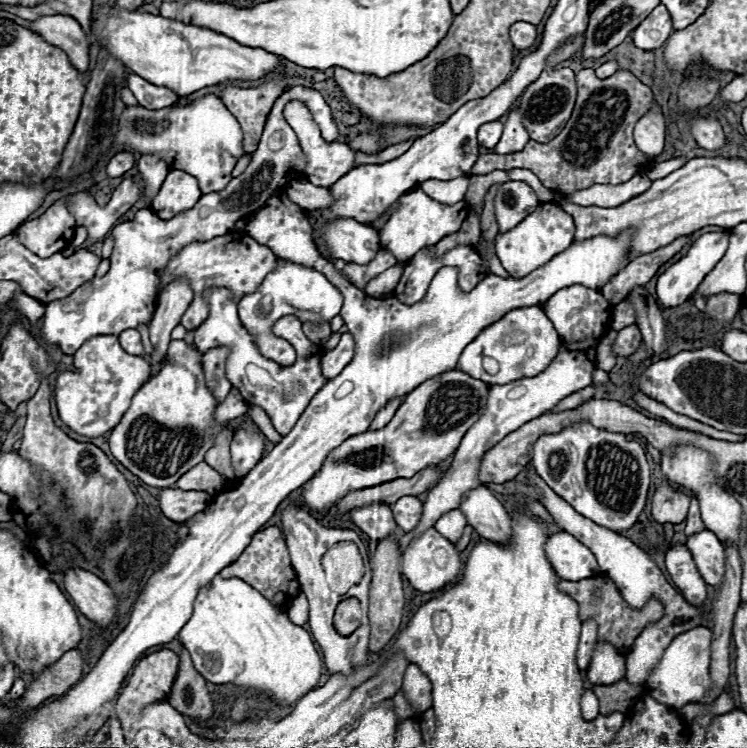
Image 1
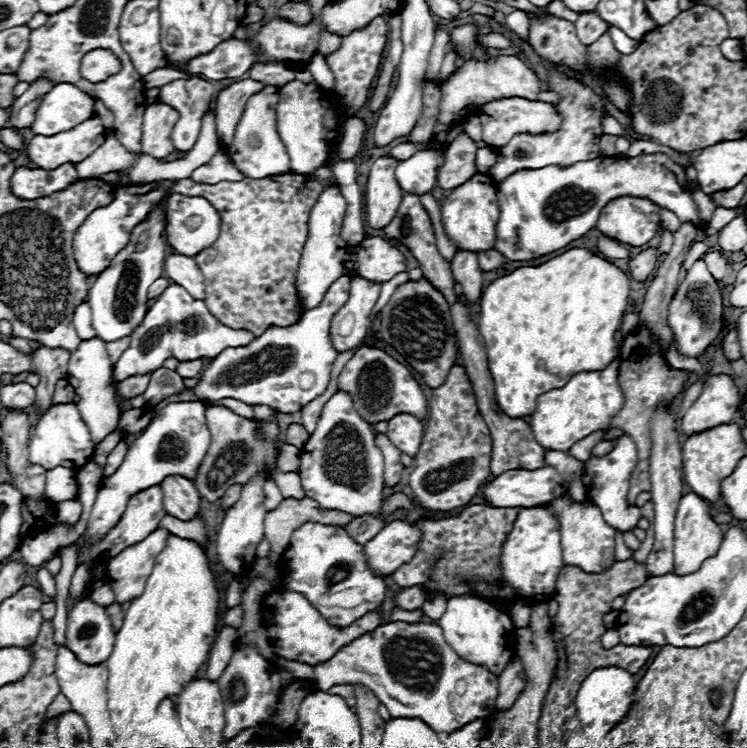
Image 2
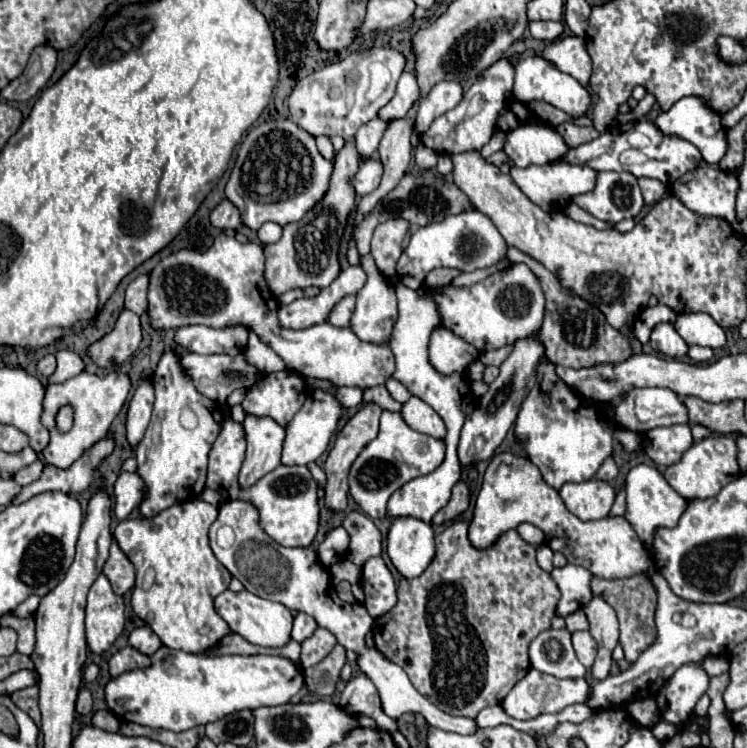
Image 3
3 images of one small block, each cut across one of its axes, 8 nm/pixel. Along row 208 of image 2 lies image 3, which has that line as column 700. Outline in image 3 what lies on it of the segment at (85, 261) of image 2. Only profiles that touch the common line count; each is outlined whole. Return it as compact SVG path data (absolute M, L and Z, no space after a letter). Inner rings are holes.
M684 96L680 98L668 112L662 112L656 120L656 126L664 134L676 134L688 142L692 142L702 154L708 164L718 164L722 156L728 150L728 140L726 140L726 128L722 126L722 114L712 110L702 96Z

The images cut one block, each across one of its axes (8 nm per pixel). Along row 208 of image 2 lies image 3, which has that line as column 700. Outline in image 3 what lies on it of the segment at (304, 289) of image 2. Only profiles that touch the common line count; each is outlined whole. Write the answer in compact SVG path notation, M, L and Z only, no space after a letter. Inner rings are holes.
M706 312L678 314L674 328L688 346L698 344L708 348L722 348L726 344L726 332Z

